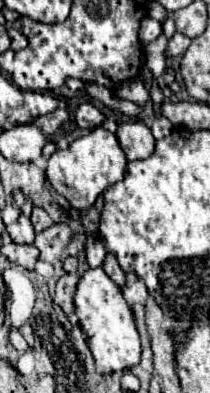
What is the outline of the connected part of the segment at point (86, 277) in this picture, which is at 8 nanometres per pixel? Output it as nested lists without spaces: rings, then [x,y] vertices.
[[[88,268],[78,280],[76,290],[76,314],[80,318],[80,326],[90,340],[90,348],[96,360],[96,370],[100,374],[110,374],[114,370],[124,370],[140,362],[140,336],[134,324],[134,316],[126,300],[122,298],[122,290],[110,280],[110,276],[102,268]]]

